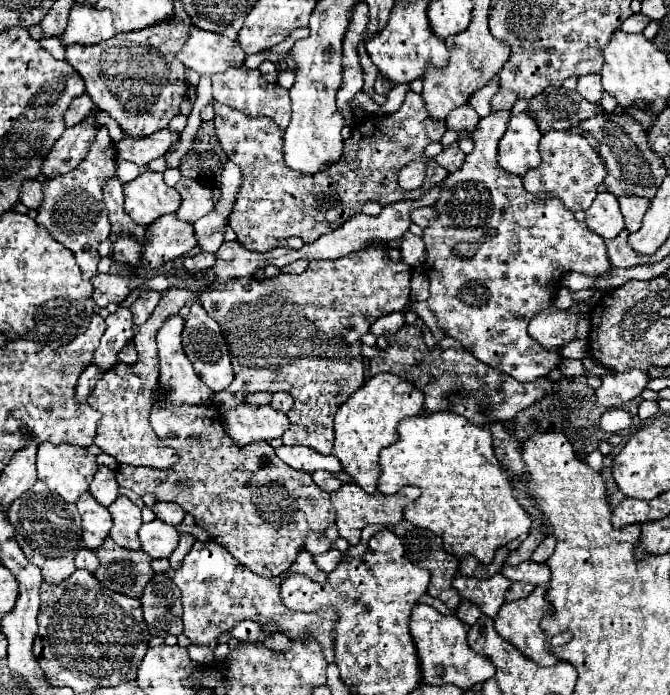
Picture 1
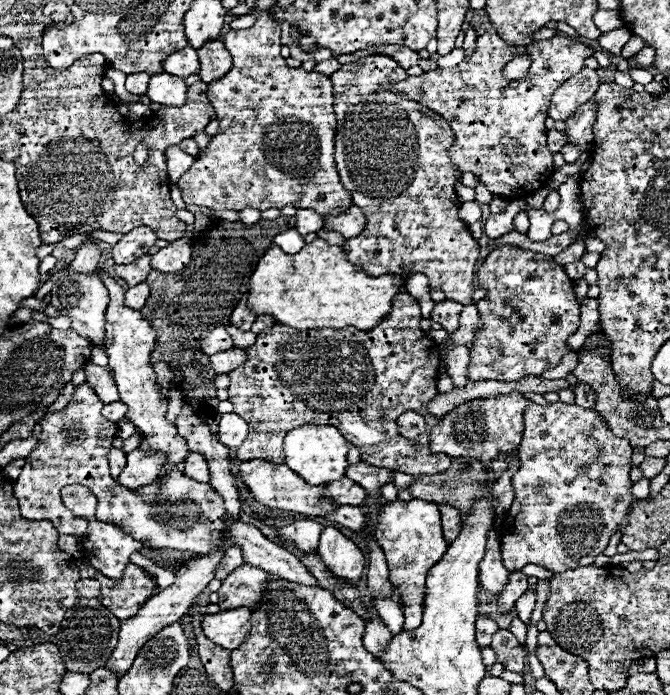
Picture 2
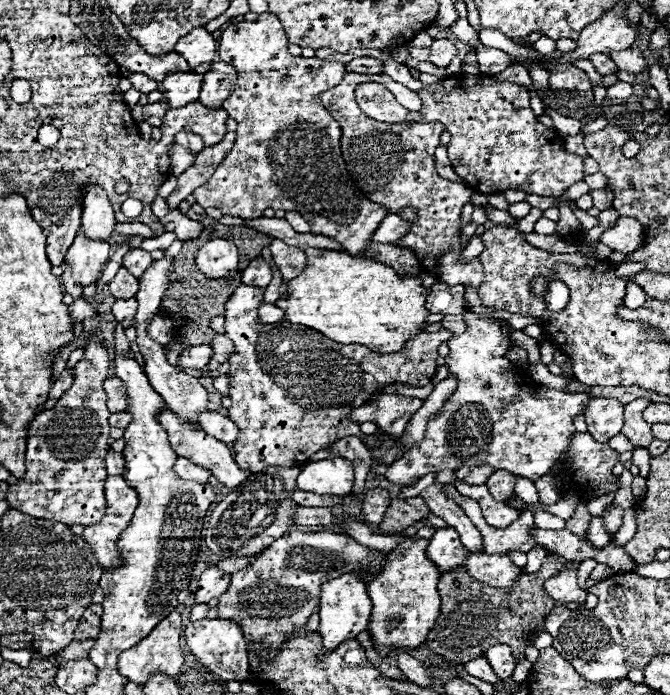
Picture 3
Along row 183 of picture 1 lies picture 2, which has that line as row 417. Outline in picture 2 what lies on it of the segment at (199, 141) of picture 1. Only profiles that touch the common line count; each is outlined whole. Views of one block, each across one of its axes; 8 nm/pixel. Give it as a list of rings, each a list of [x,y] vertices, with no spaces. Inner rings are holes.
[[[278,216],[276,220],[258,220],[256,224],[244,222],[228,222],[216,220],[214,228],[196,240],[194,244],[194,260],[186,272],[162,274],[152,270],[146,278],[150,284],[150,298],[146,306],[140,310],[142,316],[154,326],[158,344],[152,352],[152,360],[166,362],[174,370],[174,386],[186,396],[190,408],[206,420],[208,428],[216,434],[220,412],[216,410],[216,372],[210,368],[208,356],[200,350],[200,340],[210,332],[210,328],[226,326],[230,322],[232,310],[240,302],[240,298],[248,292],[248,280],[254,268],[238,268],[238,266],[256,266],[266,250],[272,244],[272,238],[278,232],[294,226],[294,216]]]

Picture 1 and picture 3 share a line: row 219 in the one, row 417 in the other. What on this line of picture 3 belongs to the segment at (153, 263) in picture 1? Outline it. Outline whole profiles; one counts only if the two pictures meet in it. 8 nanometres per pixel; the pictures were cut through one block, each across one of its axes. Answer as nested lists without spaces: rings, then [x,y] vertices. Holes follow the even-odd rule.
[[[170,410],[162,412],[162,416],[158,416],[158,422],[166,428],[168,438],[170,438],[170,444],[172,444],[172,448],[174,448],[174,452],[176,452],[178,456],[184,456],[184,458],[188,458],[190,462],[194,462],[194,464],[198,464],[198,466],[202,466],[202,468],[206,468],[206,470],[212,470],[212,474],[214,474],[224,486],[236,488],[236,486],[242,484],[248,476],[252,476],[250,470],[244,470],[244,468],[240,468],[240,466],[234,462],[232,452],[230,452],[230,446],[222,444],[220,440],[214,440],[212,436],[206,436],[206,432],[200,430],[200,428],[190,428],[190,424],[182,424],[182,420],[178,420],[178,416],[176,416],[174,412],[170,412]]]

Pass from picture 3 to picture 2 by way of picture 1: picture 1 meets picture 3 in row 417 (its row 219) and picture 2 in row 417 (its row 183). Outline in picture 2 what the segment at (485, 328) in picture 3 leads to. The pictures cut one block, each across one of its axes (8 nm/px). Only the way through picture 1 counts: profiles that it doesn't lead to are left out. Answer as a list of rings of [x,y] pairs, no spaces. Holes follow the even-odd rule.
[[[510,392],[508,396],[474,400],[454,408],[454,412],[446,414],[440,424],[430,430],[430,452],[442,452],[452,458],[472,456],[478,458],[484,466],[496,458],[500,452],[516,452],[522,442],[524,422],[522,412],[530,404],[520,392]]]

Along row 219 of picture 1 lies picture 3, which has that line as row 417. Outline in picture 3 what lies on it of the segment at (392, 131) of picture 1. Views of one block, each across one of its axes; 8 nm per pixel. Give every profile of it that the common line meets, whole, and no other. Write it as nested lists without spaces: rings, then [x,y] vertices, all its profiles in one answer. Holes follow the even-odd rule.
[[[240,284],[234,290],[226,304],[226,336],[234,342],[234,356],[230,356],[230,398],[232,406],[228,410],[230,420],[234,420],[240,428],[238,440],[234,440],[234,458],[240,468],[262,472],[268,466],[300,466],[310,456],[314,456],[326,444],[340,440],[344,436],[358,436],[368,448],[380,448],[384,444],[386,434],[378,432],[374,436],[364,436],[360,426],[356,426],[348,416],[352,410],[360,408],[370,400],[370,396],[382,390],[386,384],[404,382],[410,386],[424,386],[430,382],[426,372],[436,372],[438,360],[438,346],[450,340],[448,330],[440,332],[418,332],[410,340],[404,342],[404,348],[394,354],[378,354],[368,350],[362,344],[340,344],[334,342],[312,328],[292,324],[292,322],[276,322],[276,324],[262,324],[258,320],[258,304],[262,302],[264,290],[250,288]]]

